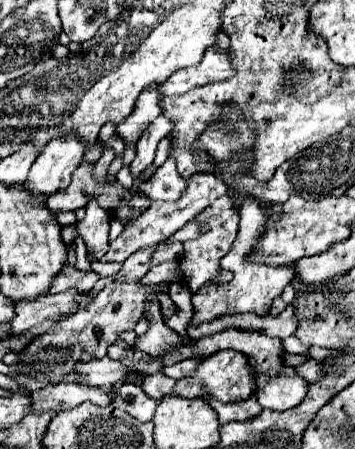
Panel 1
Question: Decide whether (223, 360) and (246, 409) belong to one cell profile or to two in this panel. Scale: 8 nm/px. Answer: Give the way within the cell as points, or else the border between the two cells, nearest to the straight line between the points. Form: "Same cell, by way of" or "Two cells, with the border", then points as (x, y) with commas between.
Two cells, with the border (203, 397), (210, 396), (222, 403), (237, 403), (244, 401), (244, 399), (249, 399), (254, 394)

